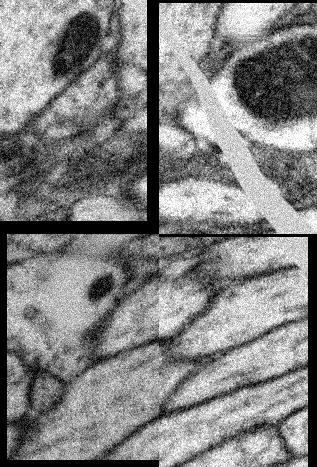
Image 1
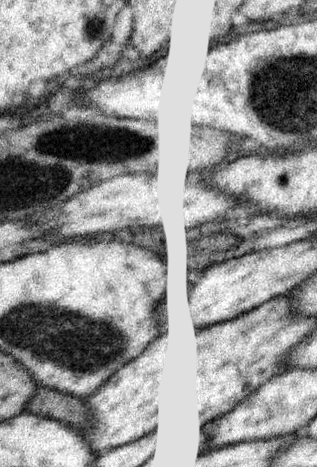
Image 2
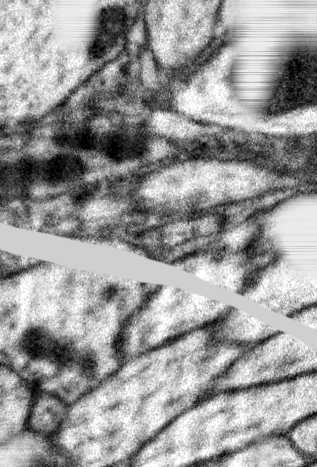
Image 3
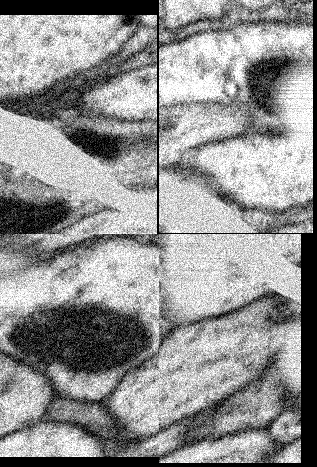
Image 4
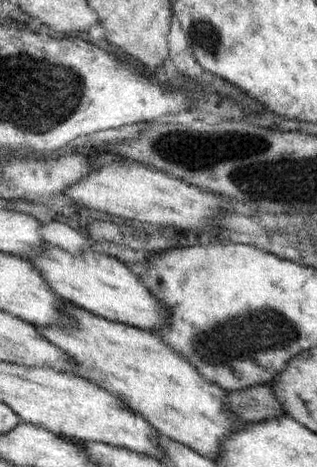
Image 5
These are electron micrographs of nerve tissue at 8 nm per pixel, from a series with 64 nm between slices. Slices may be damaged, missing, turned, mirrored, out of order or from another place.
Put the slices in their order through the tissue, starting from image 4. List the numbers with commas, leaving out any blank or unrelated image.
4, 2, 5, 3, 1

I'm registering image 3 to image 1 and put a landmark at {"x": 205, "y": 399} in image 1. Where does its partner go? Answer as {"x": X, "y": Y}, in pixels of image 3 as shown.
{"x": 220, "y": 396}

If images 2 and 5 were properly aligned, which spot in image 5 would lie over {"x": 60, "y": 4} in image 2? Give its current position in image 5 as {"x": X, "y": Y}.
{"x": 235, "y": 11}

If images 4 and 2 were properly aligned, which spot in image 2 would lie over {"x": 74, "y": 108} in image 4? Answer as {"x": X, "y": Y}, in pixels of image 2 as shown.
{"x": 51, "y": 110}

